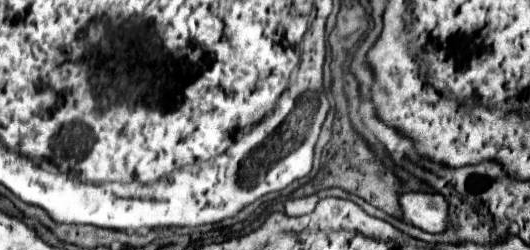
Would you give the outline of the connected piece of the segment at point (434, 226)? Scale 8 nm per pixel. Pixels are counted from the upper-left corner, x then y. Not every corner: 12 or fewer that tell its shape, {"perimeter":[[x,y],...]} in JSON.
{"perimeter":[[399,194],[401,218],[425,232],[443,232],[441,194]]}

